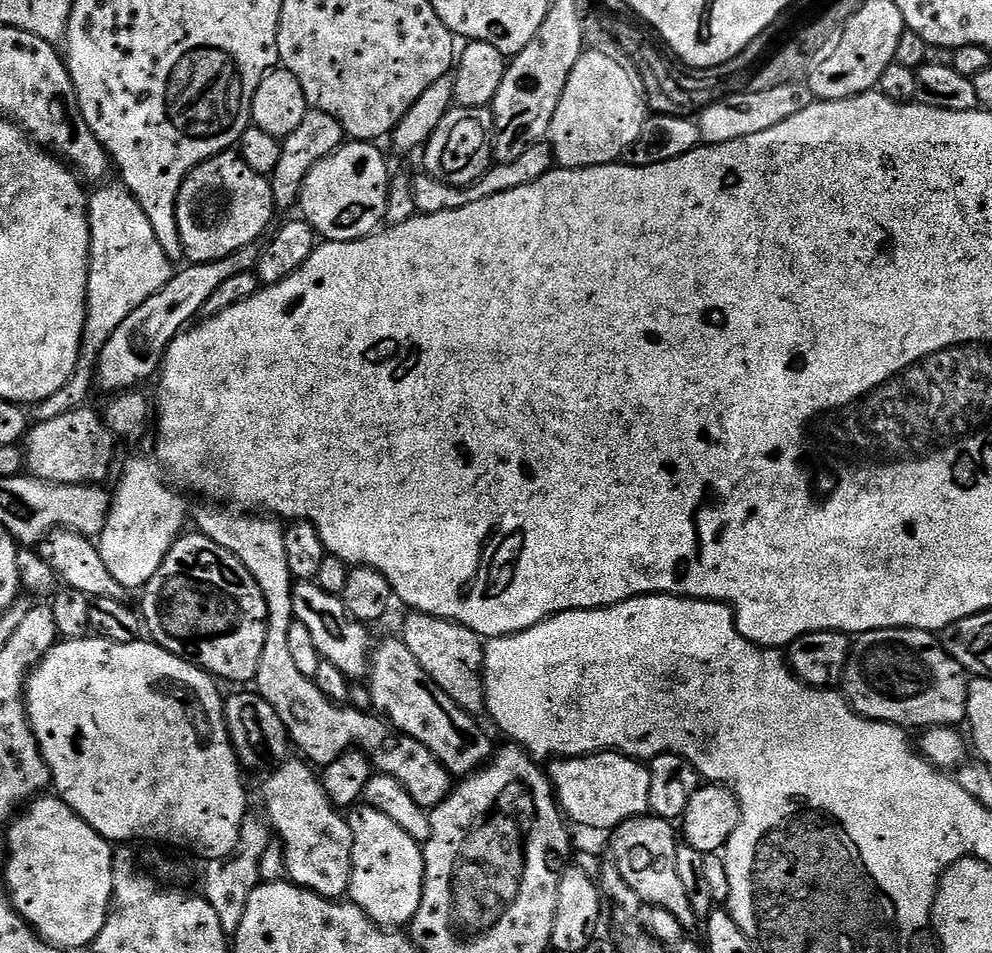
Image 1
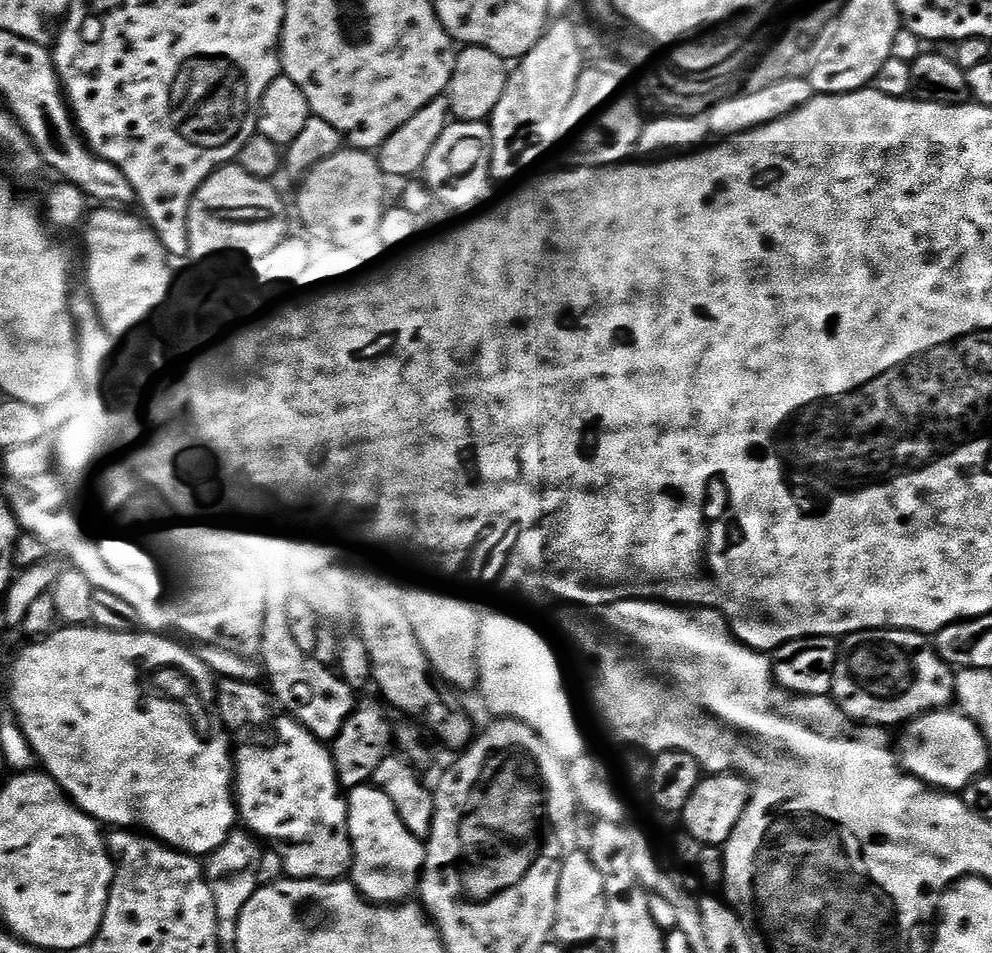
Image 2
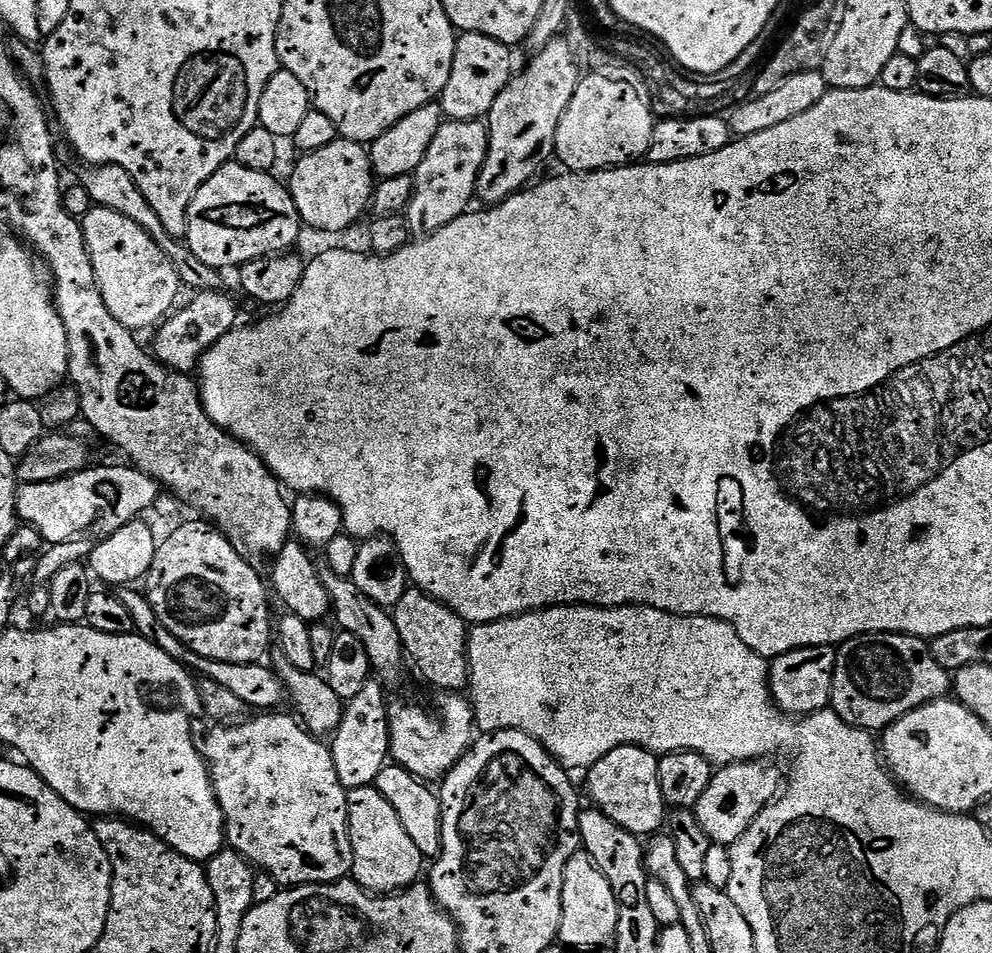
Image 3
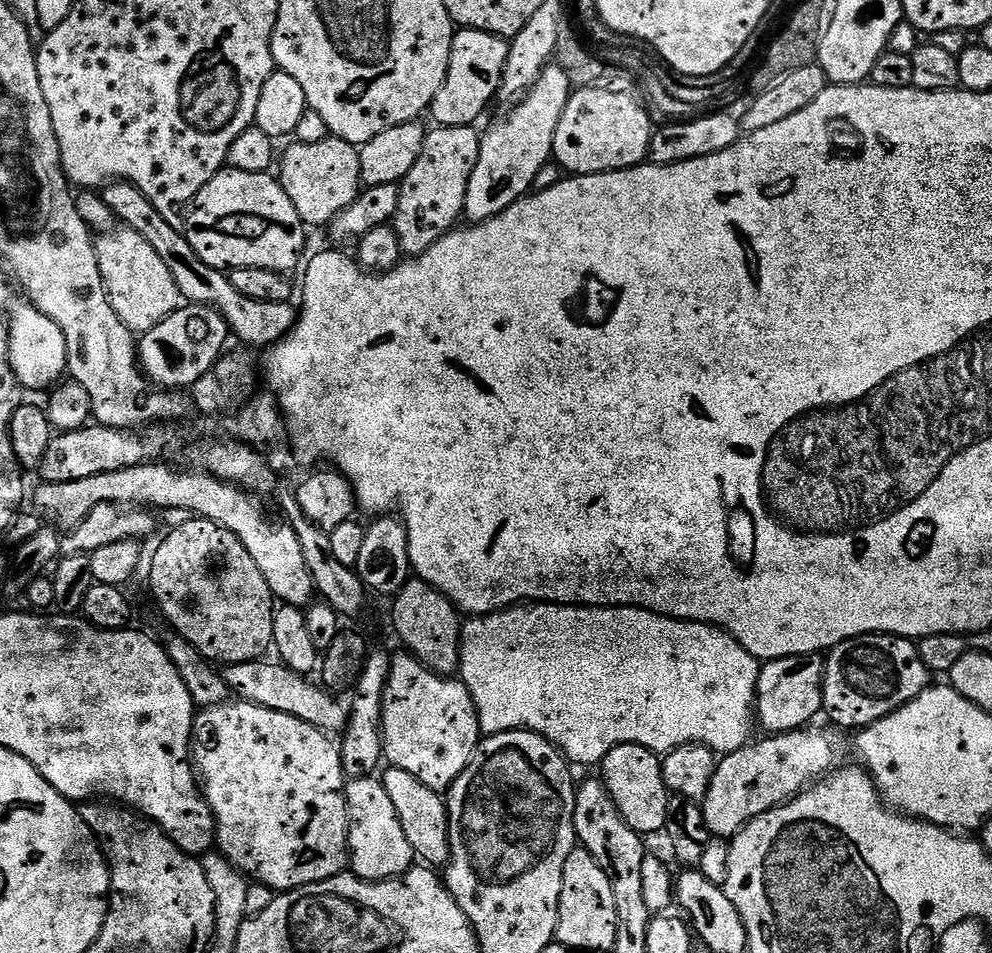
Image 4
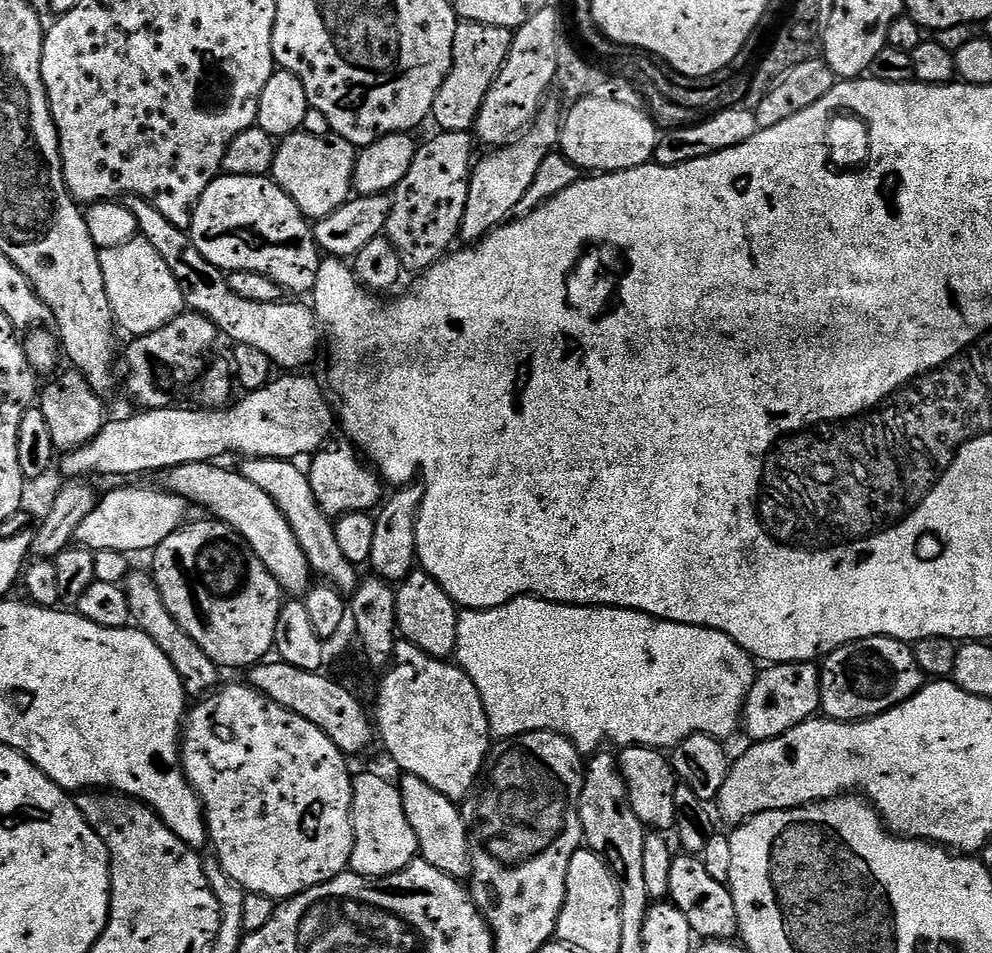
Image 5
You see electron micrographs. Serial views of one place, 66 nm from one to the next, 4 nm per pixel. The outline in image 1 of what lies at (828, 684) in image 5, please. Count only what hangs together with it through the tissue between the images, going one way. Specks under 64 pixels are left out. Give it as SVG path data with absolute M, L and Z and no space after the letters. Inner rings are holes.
M883 628L855 637L844 667L842 695L852 709L867 720L883 720L885 724L898 724L905 730L947 728L965 723L969 679L969 673L942 647L933 633L917 628Z

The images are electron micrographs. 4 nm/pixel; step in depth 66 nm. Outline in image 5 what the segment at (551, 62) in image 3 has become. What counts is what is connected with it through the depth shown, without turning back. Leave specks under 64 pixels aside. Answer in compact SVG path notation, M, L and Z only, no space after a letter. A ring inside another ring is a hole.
M551 102L545 103L540 109L539 116L536 117L531 128L527 129L519 138L512 141L510 144L506 144L500 147L497 147L495 150L489 151L492 152L489 154L485 160L477 159L475 161L474 167L472 169L472 177L468 179L468 193L466 194L466 214L462 218L460 223L460 235L459 239L464 242L475 242L481 240L483 236L487 236L489 232L493 232L494 229L499 228L501 224L505 223L515 213L518 202L522 202L522 194L526 194L527 188L530 186L530 182L534 182L534 173L537 172L538 166L542 166L542 158L546 158L549 154L554 151L554 149L559 145L560 142L560 129L561 125L558 123L558 116L556 120L556 108Z

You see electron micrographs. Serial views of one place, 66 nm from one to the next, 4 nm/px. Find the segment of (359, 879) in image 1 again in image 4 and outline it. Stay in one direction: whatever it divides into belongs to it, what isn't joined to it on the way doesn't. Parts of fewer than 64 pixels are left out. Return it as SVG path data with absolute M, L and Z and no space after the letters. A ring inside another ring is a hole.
M372 776L349 779L344 789L344 797L348 800L348 850L351 871L364 880L392 880L413 867L414 853L410 838L406 838L406 830L402 830L398 810L394 810L394 802L390 802L390 794L386 794L383 783Z

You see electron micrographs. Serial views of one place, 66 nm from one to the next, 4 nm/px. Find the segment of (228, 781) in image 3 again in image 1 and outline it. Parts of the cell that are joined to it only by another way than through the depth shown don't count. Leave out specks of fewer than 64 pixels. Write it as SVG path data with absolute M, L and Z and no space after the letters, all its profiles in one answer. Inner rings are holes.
M289 758L271 774L265 775L268 776L264 780L266 820L284 844L287 879L328 900L339 900L348 896L352 881L354 838L341 809L332 803L324 789L317 769L300 760Z

